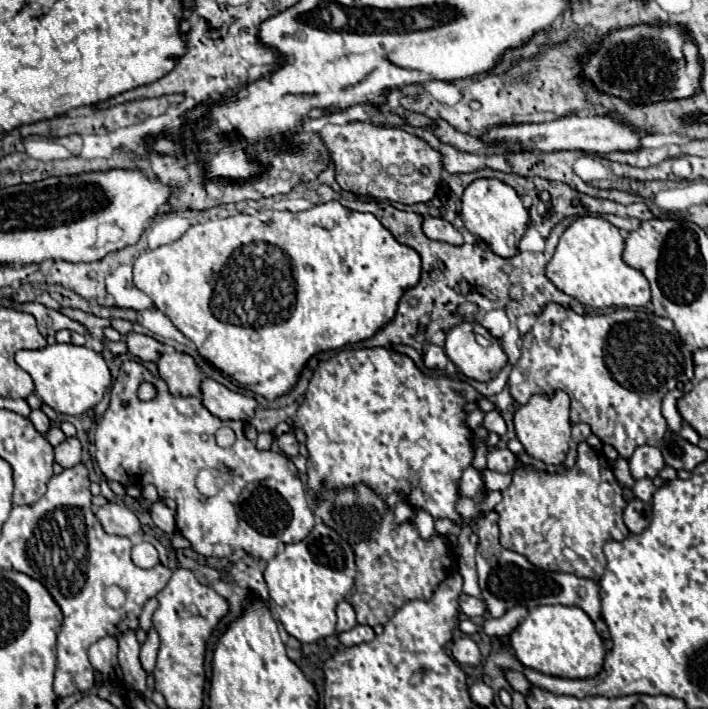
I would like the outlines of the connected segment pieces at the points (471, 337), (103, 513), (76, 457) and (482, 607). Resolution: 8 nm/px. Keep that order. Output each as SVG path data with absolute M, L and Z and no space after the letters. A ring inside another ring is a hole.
M462 322L446 332L444 350L446 356L458 366L458 370L466 378L480 380L480 382L492 380L508 362L500 342L494 336L490 336L490 332L470 322ZM478 332L484 338L488 338L490 342L488 346L480 346L476 342Z
M108 502L106 506L98 508L96 516L108 534L128 536L128 538L140 534L140 520L124 504Z
M66 438L62 444L58 444L54 448L54 460L62 468L72 468L72 466L80 464L80 456L82 456L82 448L76 438Z
M462 594L460 596L460 610L470 616L470 618L476 618L476 616L484 616L486 614L486 604L482 598L474 598L474 596L466 596Z

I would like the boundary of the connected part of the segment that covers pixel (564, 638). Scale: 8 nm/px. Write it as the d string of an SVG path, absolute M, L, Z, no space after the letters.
M538 606L510 634L510 646L516 658L532 670L560 678L592 678L602 670L604 642L594 630L594 622L580 608L568 606Z

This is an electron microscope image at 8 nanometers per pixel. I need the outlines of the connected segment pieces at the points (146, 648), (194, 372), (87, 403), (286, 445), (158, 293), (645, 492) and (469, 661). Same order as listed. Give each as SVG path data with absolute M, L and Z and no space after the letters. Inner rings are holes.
M150 630L148 632L148 638L146 642L140 646L140 660L142 660L142 666L146 670L154 670L154 664L156 664L156 652L158 652L158 634L156 630Z
M166 352L158 360L160 376L168 384L174 396L198 396L204 374L196 366L194 358L180 352Z
M52 344L42 350L20 350L16 352L16 364L32 376L38 396L50 408L68 416L80 416L92 410L102 400L106 388L112 382L104 358L86 346Z
M292 432L280 434L280 436L278 436L278 448L280 448L286 456L296 456L296 454L298 454L298 440L294 438Z
M326 202L312 206L304 212L276 212L276 210L262 210L256 216L248 214L234 214L222 220L206 220L200 224L190 226L176 242L160 246L156 250L146 250L134 260L134 284L140 288L146 296L152 298L154 306L164 312L170 322L186 336L190 338L200 356L204 356L210 364L214 364L220 372L232 376L238 380L240 386L250 389L254 394L260 394L266 400L272 400L288 393L294 388L298 374L302 366L320 350L338 350L346 344L366 340L380 328L380 324L388 324L392 316L396 314L396 304L402 298L406 288L416 286L416 280L420 280L420 256L412 252L412 248L402 246L394 240L394 236L376 220L372 214L362 214L344 208L340 202Z
M648 478L638 480L638 482L634 484L634 488L632 488L634 496L636 496L636 498L640 498L642 502L650 502L650 500L652 500L654 490L656 490L656 486L654 486L654 484L652 484L652 480L648 480Z
M468 636L454 642L452 656L458 664L464 664L464 666L478 666L480 664L480 650L478 650L476 642L470 640Z

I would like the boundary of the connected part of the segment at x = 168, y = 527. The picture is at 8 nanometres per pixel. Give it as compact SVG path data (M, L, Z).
M160 500L152 506L150 516L152 516L154 524L156 524L162 532L172 534L172 532L176 530L176 524L174 524L174 512L172 512L168 506L164 506Z

